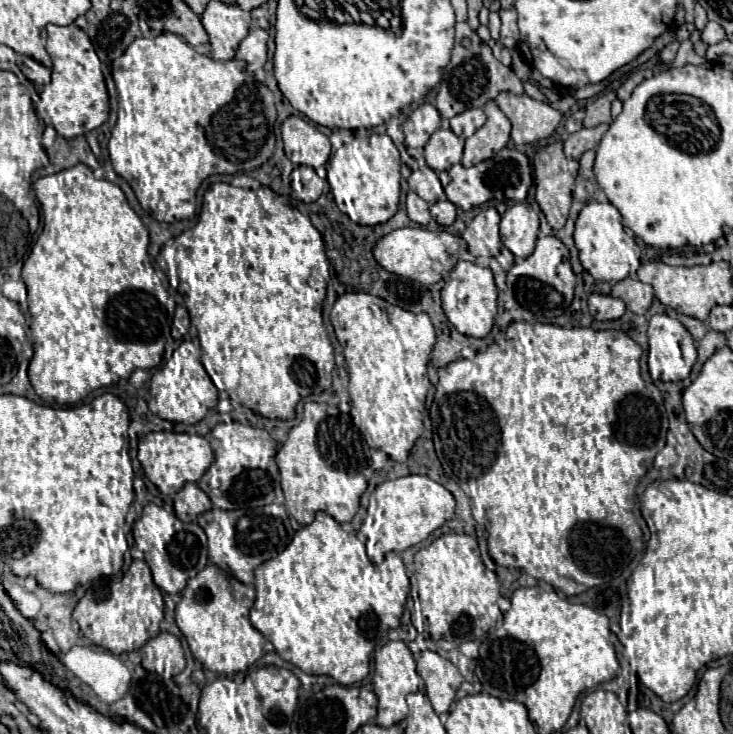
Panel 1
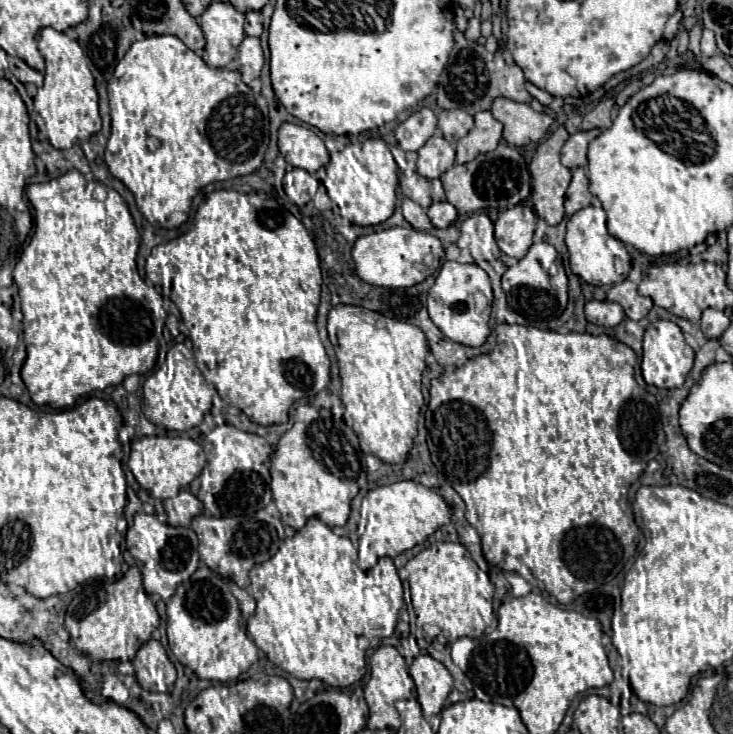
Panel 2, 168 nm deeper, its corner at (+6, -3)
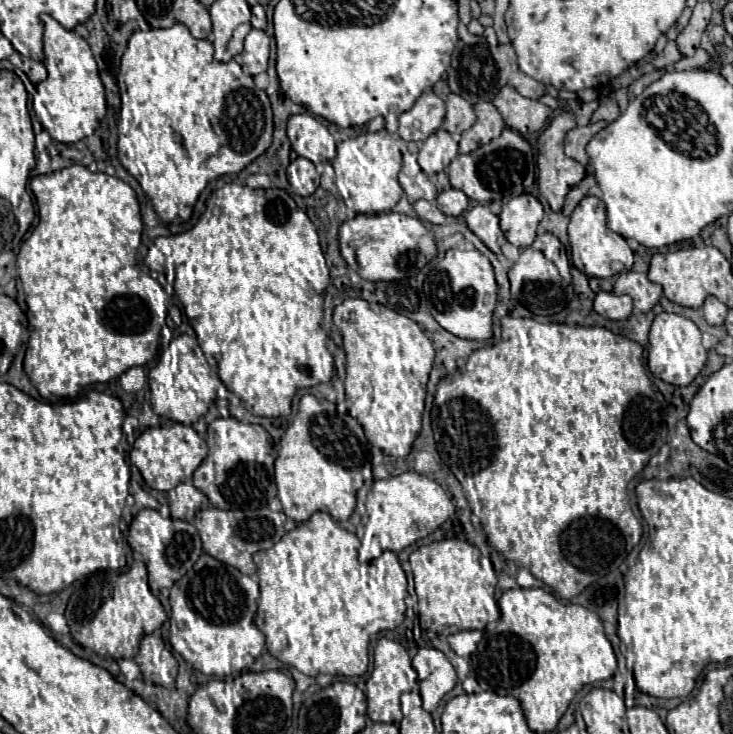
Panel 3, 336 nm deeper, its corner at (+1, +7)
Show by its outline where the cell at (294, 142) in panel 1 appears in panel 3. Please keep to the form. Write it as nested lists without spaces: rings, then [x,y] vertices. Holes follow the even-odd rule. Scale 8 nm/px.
[[[306,112],[292,115],[287,124],[287,136],[291,140],[291,148],[311,160],[313,164],[327,162],[335,158],[335,140],[329,134],[327,126],[323,126],[317,118]]]

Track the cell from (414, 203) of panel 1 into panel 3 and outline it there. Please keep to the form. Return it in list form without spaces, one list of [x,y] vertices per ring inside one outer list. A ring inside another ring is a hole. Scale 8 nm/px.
[[[419,200],[419,202],[413,204],[413,208],[415,208],[415,212],[417,212],[419,218],[423,218],[423,220],[427,220],[427,222],[431,222],[431,224],[447,224],[447,222],[449,222],[447,216],[439,210],[437,202]]]

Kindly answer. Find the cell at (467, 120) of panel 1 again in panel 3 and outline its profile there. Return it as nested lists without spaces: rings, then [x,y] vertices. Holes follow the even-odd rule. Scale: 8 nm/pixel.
[[[449,94],[445,104],[447,104],[447,116],[443,126],[457,140],[461,132],[469,130],[475,124],[475,112],[473,112],[473,106],[459,94]]]

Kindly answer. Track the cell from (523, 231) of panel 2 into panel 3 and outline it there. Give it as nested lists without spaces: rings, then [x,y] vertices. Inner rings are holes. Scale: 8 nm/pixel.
[[[521,194],[503,206],[499,220],[505,238],[517,248],[527,248],[535,240],[537,226],[543,220],[543,206],[535,196]]]

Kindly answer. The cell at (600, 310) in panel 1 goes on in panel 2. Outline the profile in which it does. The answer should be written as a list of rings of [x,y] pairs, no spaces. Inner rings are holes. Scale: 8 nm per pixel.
[[[590,300],[590,302],[586,302],[584,312],[586,312],[586,320],[588,322],[598,324],[598,326],[604,326],[604,328],[618,326],[620,320],[624,318],[622,306],[616,304],[616,302],[608,302],[608,300],[604,300],[604,302]]]

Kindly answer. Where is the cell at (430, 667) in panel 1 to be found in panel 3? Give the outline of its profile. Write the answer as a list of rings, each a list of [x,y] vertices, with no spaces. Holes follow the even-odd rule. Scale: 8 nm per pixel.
[[[421,648],[413,658],[413,668],[419,678],[423,708],[433,712],[439,700],[457,684],[455,668],[445,654],[435,648]]]

